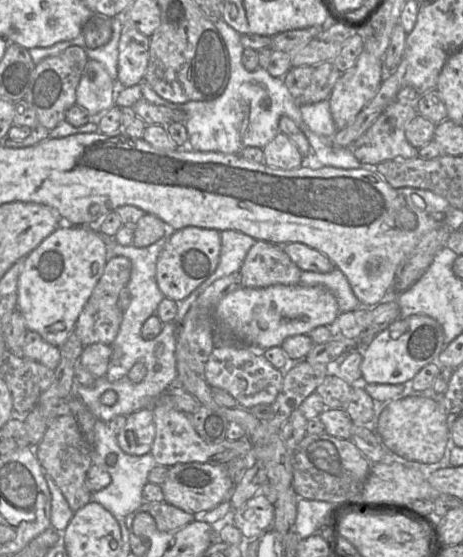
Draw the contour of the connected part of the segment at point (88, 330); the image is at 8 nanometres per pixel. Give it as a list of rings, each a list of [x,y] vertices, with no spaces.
[[[117,256],[108,260],[101,278],[81,311],[74,327],[75,333],[84,346],[96,343],[111,345],[115,340],[124,313],[118,307],[119,294],[124,288],[127,288],[131,268],[131,261],[126,257]]]

